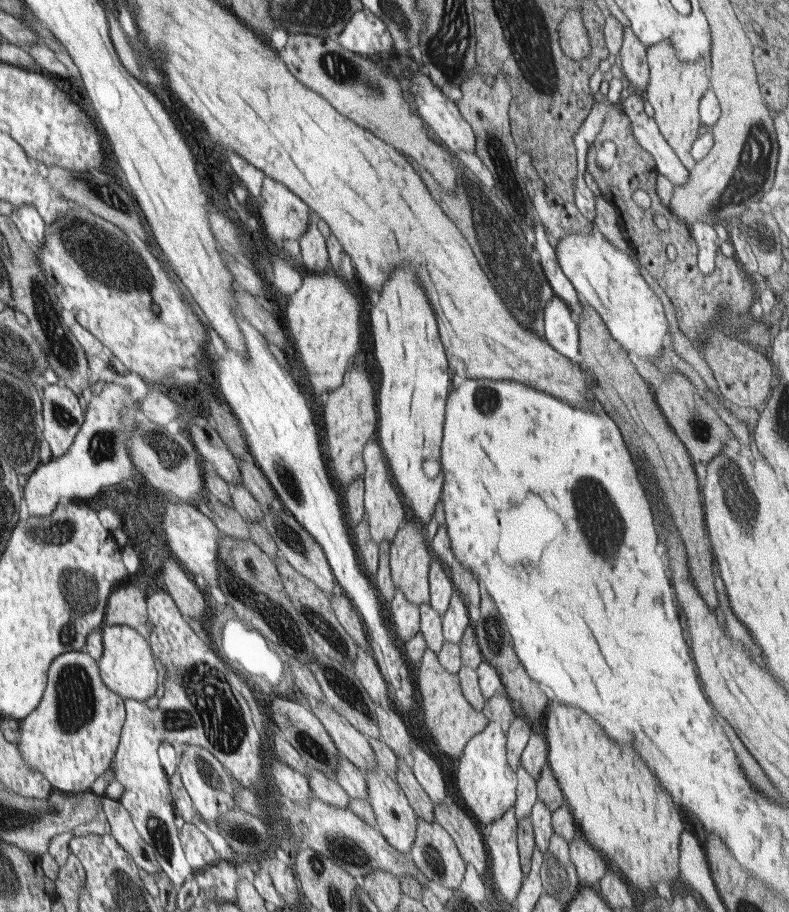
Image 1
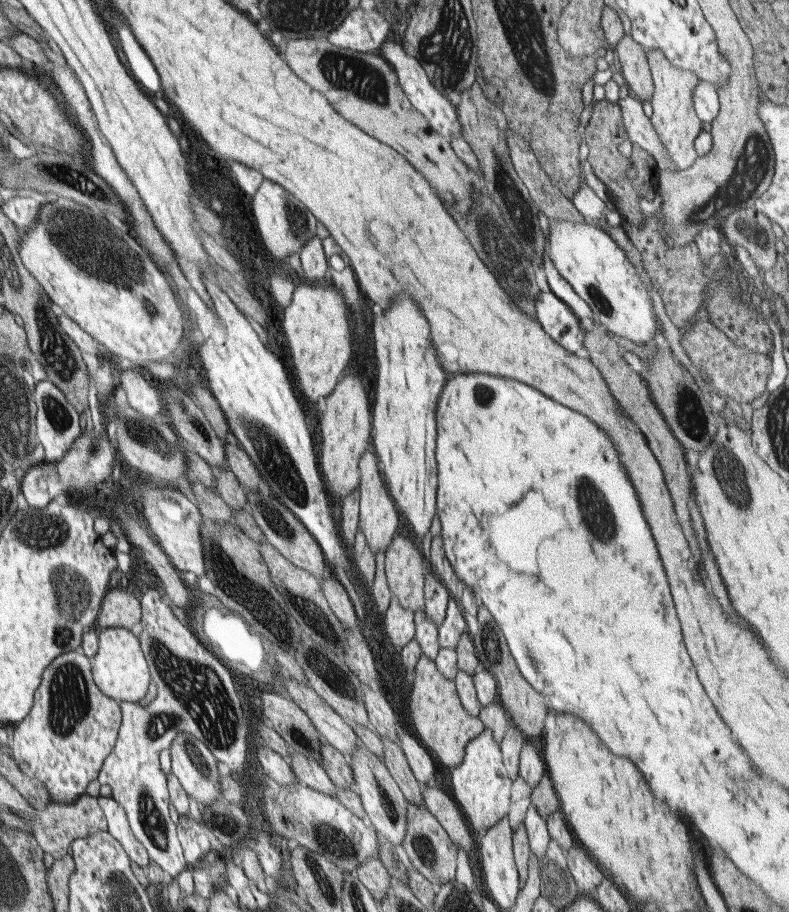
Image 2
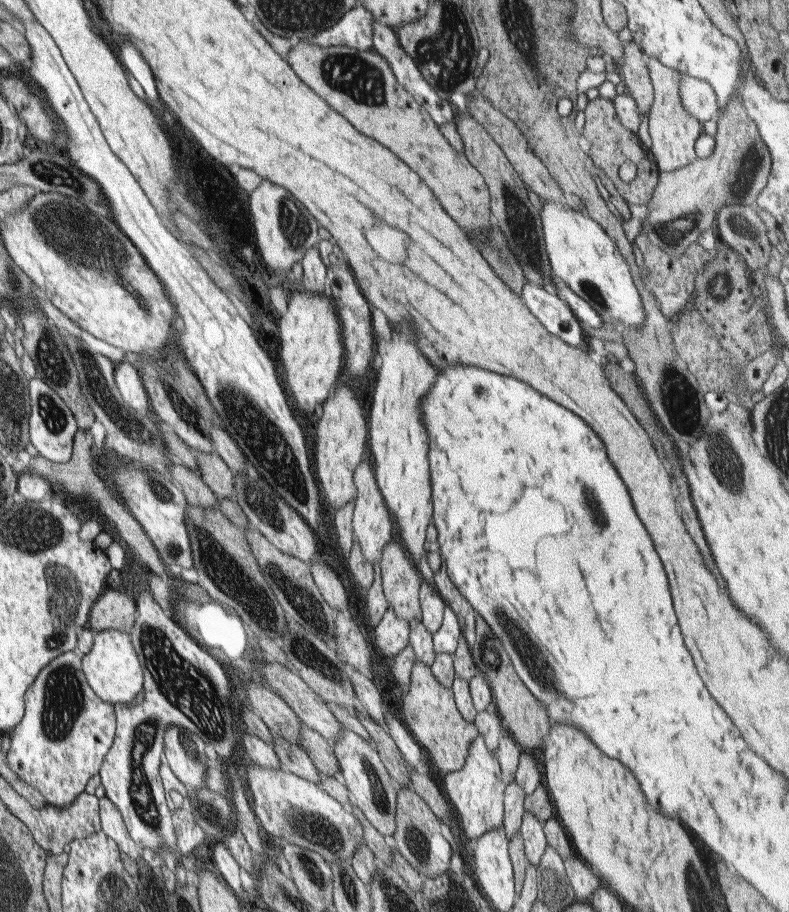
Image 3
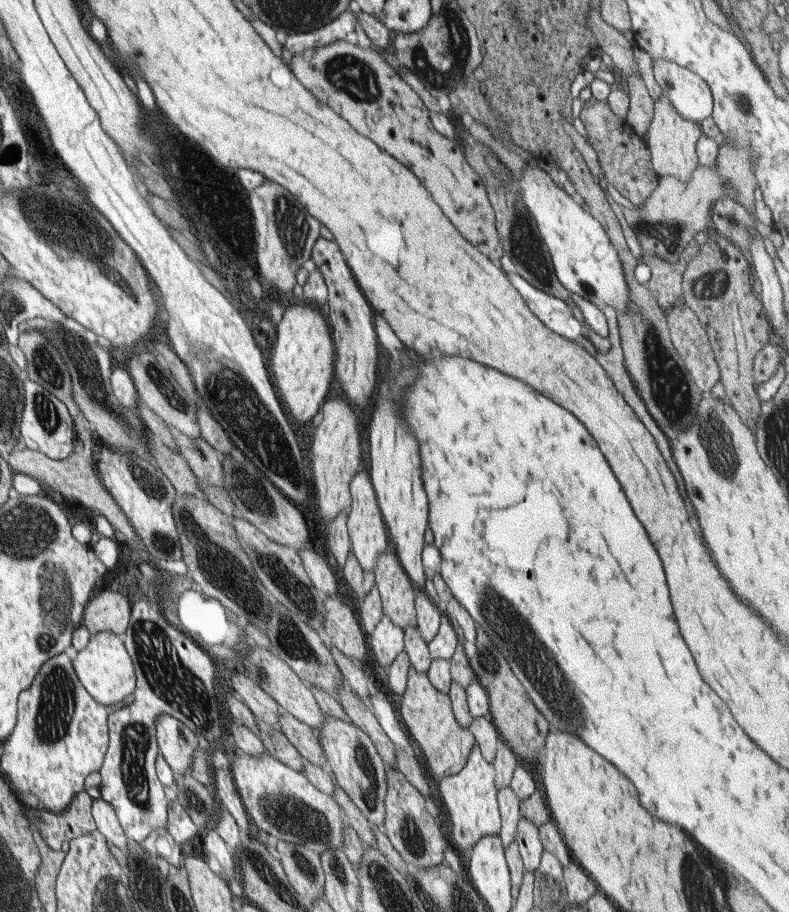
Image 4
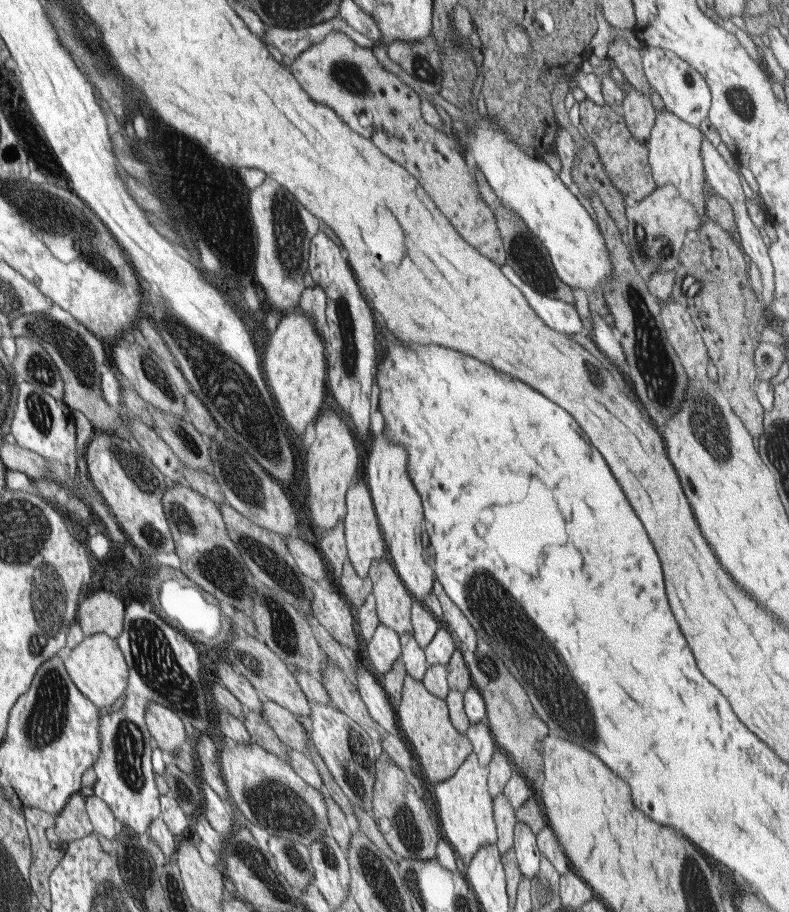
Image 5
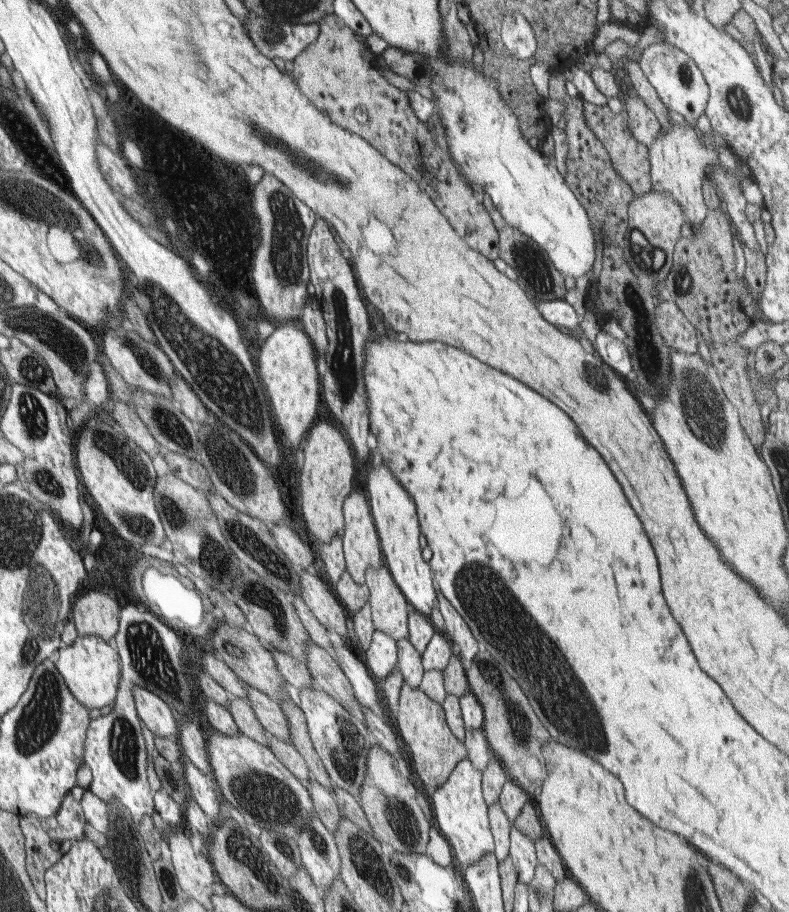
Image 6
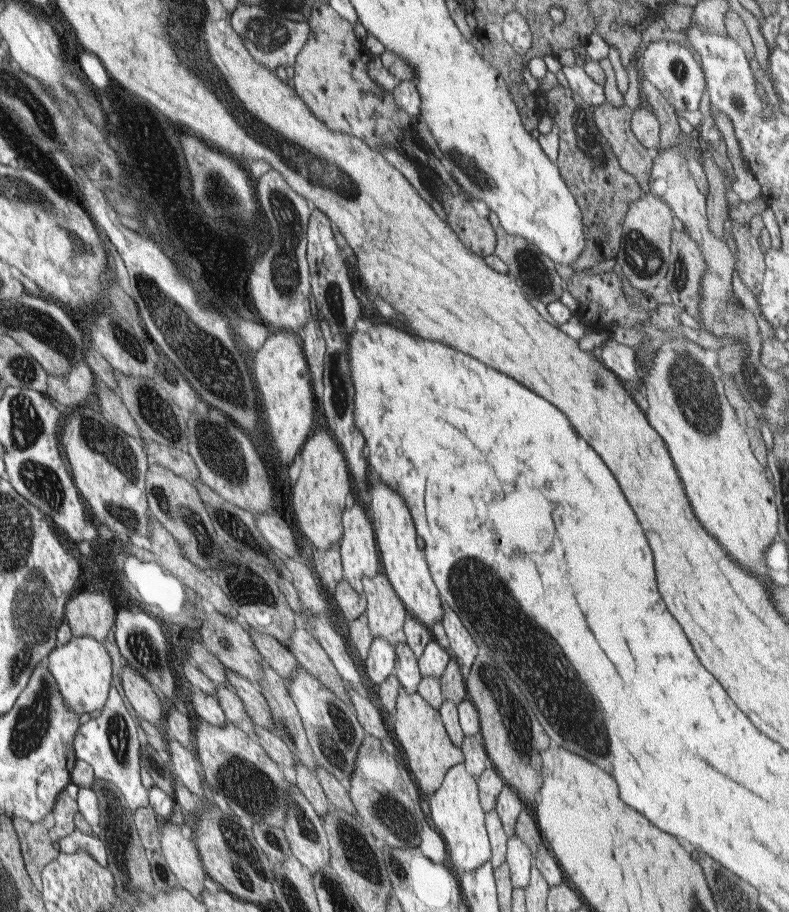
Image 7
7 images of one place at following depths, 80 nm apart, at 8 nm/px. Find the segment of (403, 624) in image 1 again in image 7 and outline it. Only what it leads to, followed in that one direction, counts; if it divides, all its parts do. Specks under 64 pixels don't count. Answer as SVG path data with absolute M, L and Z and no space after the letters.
M375 638L365 661L366 674L377 686L393 673L396 662L395 646L382 638Z

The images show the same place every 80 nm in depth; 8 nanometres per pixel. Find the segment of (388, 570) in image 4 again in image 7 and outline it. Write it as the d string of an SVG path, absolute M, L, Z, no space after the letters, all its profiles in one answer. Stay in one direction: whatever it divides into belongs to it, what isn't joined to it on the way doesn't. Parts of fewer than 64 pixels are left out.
M380 570L376 576L362 581L366 595L368 628L373 638L382 638L392 646L406 643L404 623L408 612L390 581Z

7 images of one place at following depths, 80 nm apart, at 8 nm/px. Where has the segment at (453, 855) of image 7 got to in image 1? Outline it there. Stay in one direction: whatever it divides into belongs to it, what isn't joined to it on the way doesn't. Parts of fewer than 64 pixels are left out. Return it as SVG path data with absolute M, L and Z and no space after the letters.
M490 721L484 730L466 743L456 764L456 790L470 810L473 820L478 820L483 830L513 807L517 799L517 771L508 762L506 743L507 733L501 727L501 722Z

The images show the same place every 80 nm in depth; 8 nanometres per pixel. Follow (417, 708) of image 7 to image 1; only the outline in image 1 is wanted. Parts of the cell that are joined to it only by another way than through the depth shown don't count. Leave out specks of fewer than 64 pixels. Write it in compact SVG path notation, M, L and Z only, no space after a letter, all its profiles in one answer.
M426 649L421 658L417 678L414 680L420 694L420 714L430 740L442 750L454 766L463 753L466 743L481 730L486 728L489 720L482 711L473 709L462 692L459 673L448 672L440 663L432 649Z

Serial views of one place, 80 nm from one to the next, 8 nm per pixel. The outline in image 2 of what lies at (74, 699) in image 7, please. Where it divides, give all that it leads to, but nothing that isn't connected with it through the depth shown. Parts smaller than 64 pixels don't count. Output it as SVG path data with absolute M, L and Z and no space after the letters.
M105 628L98 630L98 651L90 657L93 681L101 692L118 702L138 702L152 694L149 666L140 650L140 642L135 631L125 628Z

